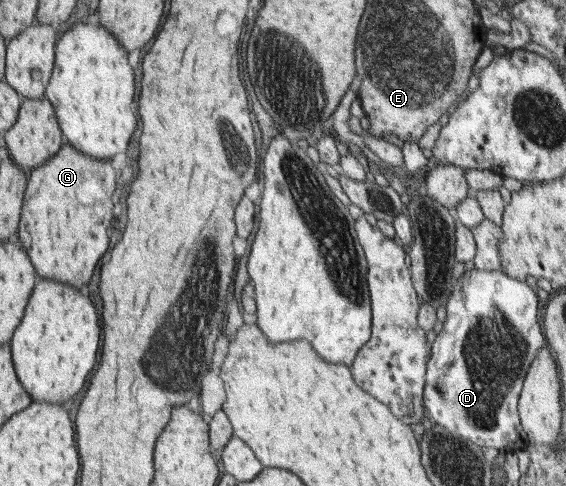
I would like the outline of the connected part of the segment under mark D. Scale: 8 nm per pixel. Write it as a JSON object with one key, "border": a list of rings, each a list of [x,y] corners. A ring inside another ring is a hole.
{"border":[[[478,268],[465,270],[460,279],[454,281],[452,292],[445,304],[447,315],[442,332],[436,334],[436,339],[431,346],[430,360],[426,364],[426,377],[424,393],[422,393],[423,406],[427,416],[433,423],[438,423],[441,427],[447,428],[454,436],[468,440],[474,446],[488,448],[497,448],[506,452],[514,452],[525,448],[528,443],[527,434],[521,425],[518,412],[518,397],[522,393],[522,387],[525,381],[526,372],[530,369],[532,361],[536,359],[536,353],[542,345],[546,344],[543,328],[538,322],[538,311],[540,304],[535,288],[531,287],[527,281],[516,280],[509,277],[505,272],[500,270],[480,270]]]}

